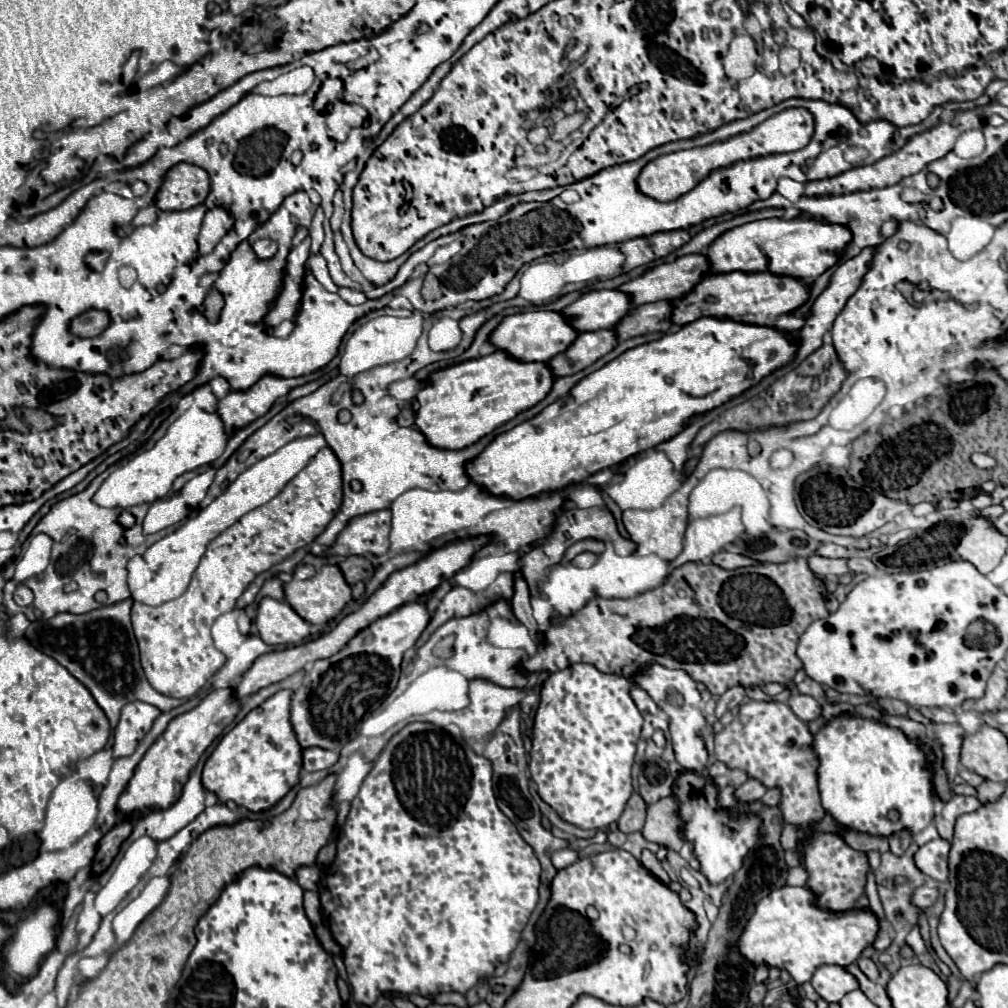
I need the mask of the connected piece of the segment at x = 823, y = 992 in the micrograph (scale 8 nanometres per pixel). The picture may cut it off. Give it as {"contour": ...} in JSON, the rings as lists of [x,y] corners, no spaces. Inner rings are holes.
{"contour":[[[822,966],[814,972],[812,986],[826,1002],[840,1002],[842,996],[858,988],[858,980],[842,966]]]}

